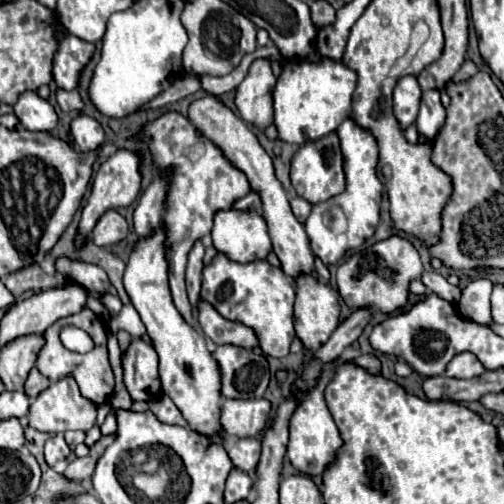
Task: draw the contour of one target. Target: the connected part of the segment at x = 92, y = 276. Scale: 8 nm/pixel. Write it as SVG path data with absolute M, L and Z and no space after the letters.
M61 256L61 258L57 258L55 268L57 268L57 272L61 276L65 276L65 278L81 284L81 286L85 286L87 290L93 290L95 294L107 292L109 286L111 286L107 274L97 264L89 264L89 262L77 260L77 258Z

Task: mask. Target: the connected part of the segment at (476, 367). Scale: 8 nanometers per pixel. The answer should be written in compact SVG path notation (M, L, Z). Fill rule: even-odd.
M469 352L457 354L449 362L449 366L445 368L445 374L453 376L453 378L475 378L475 376L479 376L483 372L485 372L483 364L477 360L475 354L469 354Z

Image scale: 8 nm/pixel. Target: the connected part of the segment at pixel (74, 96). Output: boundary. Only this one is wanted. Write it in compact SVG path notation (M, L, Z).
M57 90L57 102L59 102L63 112L73 112L73 110L83 110L85 108L85 102L83 102L83 98L77 90L71 90L71 92Z

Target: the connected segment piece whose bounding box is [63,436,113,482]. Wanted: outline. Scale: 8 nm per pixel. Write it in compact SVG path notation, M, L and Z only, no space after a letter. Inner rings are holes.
M101 436L101 440L97 442L97 446L93 446L93 448L91 448L89 456L85 456L85 458L75 458L73 462L69 462L69 464L67 464L67 468L65 468L63 476L65 476L65 478L69 478L69 480L73 480L73 482L83 482L83 480L91 478L91 476L93 476L93 470L95 470L97 460L101 458L103 450L109 446L109 442L111 442L111 440L113 440L113 436L111 436L111 438Z

